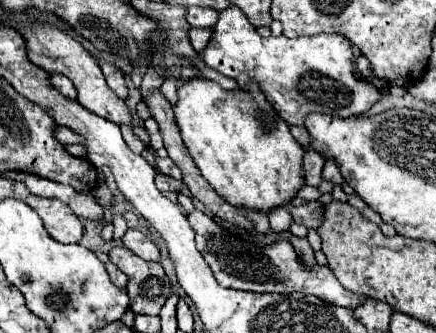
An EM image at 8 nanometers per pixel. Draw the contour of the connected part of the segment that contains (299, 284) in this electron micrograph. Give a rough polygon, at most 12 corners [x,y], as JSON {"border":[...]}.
{"border":[[203,211],[187,213],[223,287],[307,293],[357,309],[327,265],[307,267],[287,239],[257,247]]}

